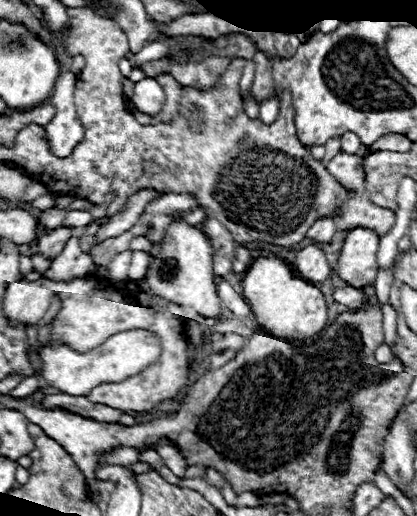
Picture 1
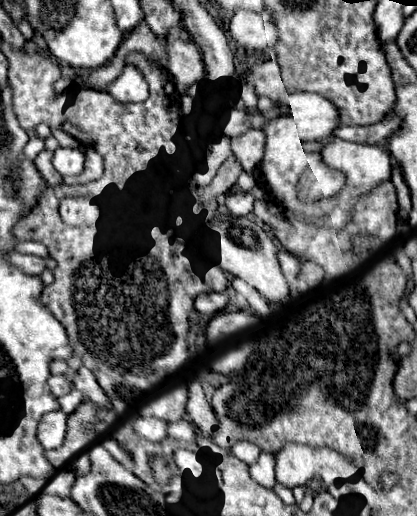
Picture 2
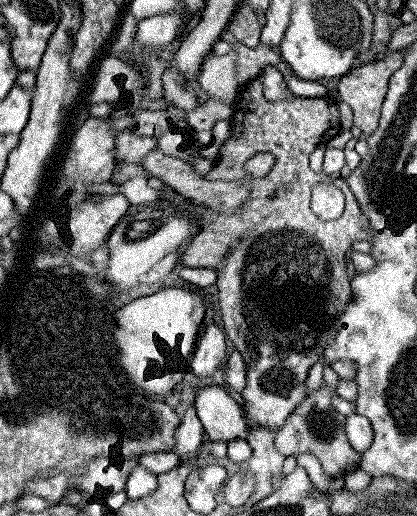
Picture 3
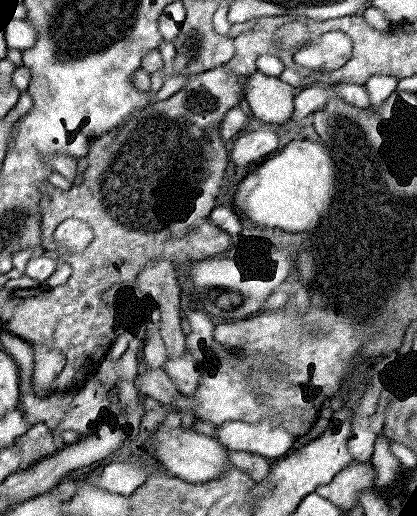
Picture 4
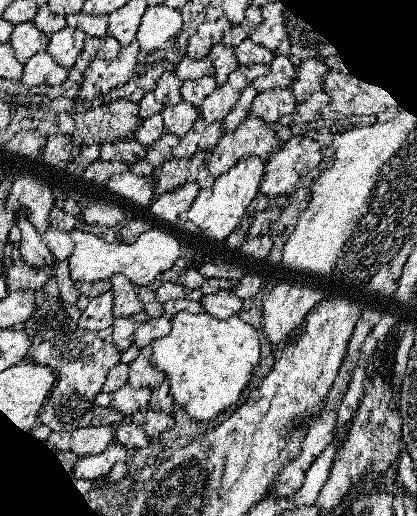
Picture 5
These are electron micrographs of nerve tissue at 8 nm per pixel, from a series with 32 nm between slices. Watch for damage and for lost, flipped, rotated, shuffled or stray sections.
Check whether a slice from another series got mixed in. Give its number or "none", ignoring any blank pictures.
5

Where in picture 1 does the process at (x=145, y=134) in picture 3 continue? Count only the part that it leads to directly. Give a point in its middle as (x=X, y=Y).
(x=52, y=242)

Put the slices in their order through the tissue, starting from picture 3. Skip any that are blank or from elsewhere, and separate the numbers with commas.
3, 4, 2, 1

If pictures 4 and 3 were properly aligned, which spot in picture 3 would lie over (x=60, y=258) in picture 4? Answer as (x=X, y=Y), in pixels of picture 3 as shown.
(x=326, y=176)

